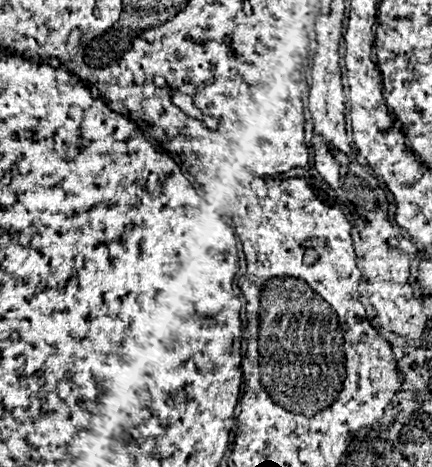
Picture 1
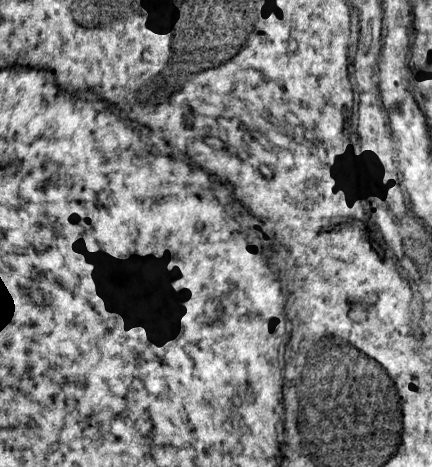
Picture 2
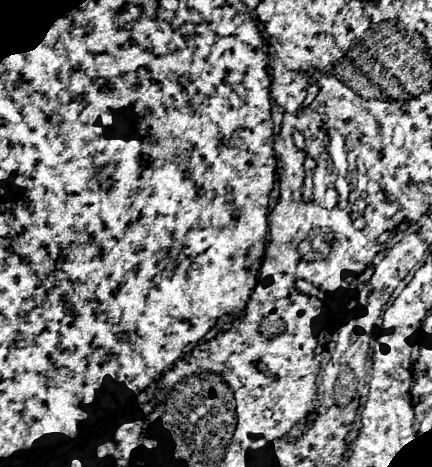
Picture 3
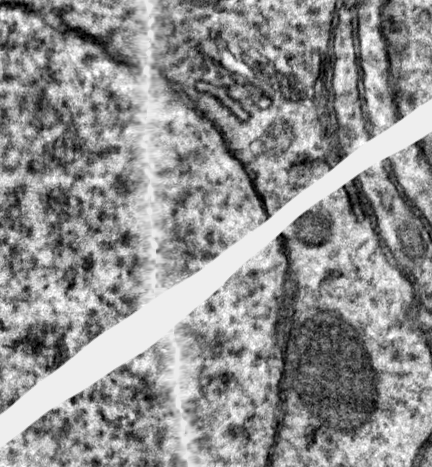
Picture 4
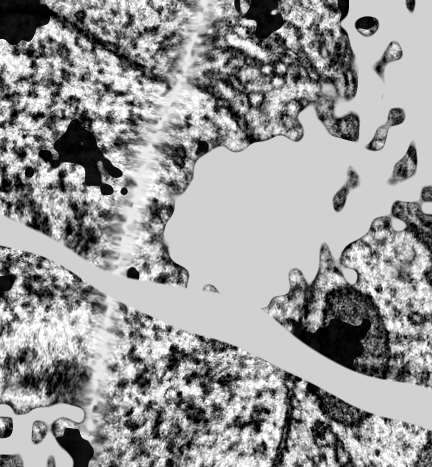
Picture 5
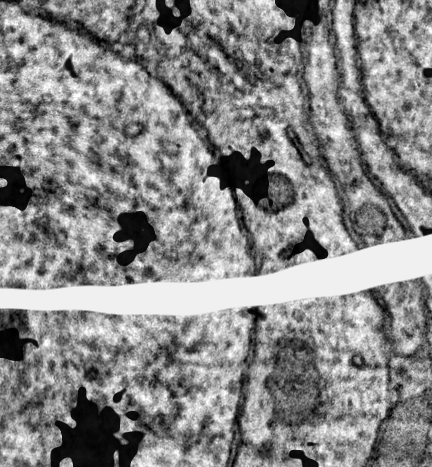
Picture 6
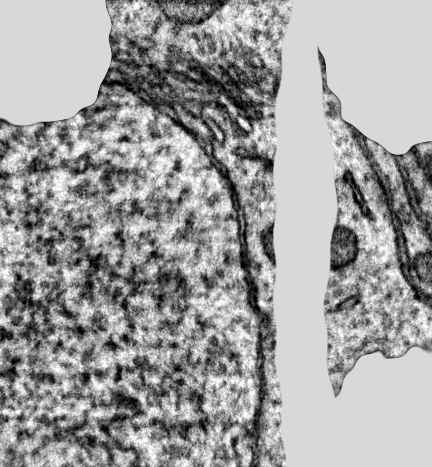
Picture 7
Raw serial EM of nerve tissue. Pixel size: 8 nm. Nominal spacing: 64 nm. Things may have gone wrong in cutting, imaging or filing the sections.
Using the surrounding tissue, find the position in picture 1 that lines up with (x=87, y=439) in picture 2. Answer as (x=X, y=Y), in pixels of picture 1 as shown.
(x=31, y=397)

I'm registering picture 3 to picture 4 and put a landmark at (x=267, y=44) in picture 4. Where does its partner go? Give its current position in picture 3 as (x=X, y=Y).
(x=376, y=163)

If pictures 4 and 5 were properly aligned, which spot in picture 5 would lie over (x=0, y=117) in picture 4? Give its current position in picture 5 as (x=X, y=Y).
(x=12, y=111)

